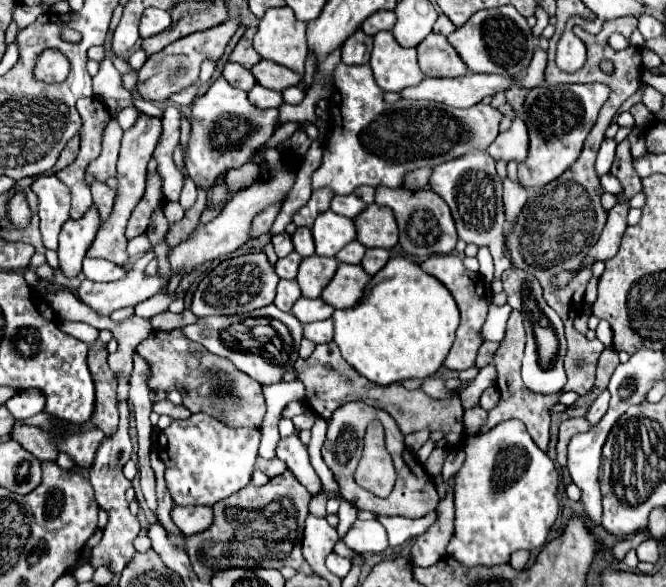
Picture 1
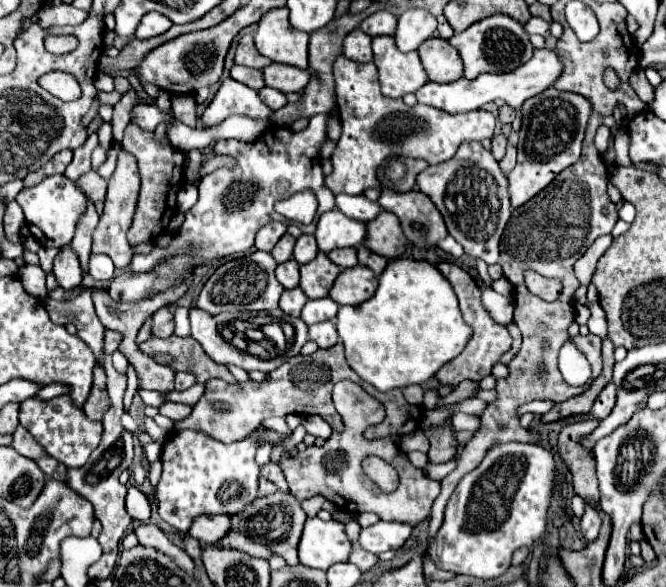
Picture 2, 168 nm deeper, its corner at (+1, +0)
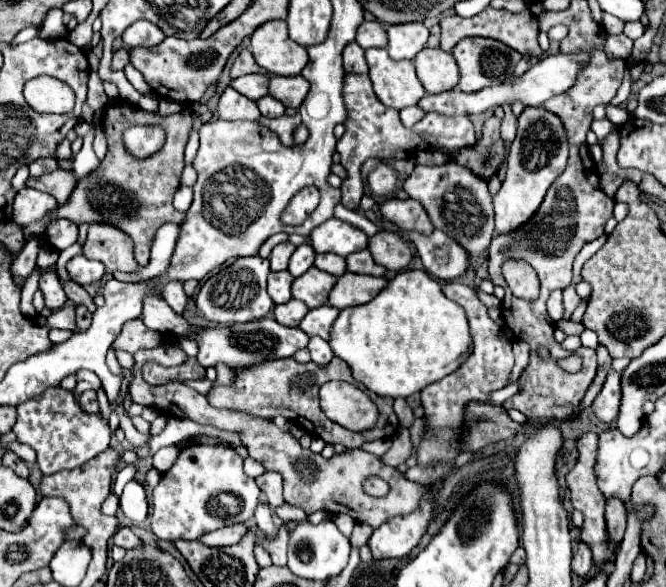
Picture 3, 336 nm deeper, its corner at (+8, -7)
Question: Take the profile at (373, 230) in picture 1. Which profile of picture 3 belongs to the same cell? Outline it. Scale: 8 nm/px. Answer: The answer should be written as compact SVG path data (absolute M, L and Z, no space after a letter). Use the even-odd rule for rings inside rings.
M379 231L369 239L367 249L371 251L375 263L383 265L389 271L401 271L411 261L409 247L401 241L399 235L389 231Z

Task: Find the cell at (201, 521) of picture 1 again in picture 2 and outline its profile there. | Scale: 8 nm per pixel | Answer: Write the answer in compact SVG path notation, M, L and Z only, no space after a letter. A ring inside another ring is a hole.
M198 516L190 528L190 536L200 544L216 544L230 532L230 516Z

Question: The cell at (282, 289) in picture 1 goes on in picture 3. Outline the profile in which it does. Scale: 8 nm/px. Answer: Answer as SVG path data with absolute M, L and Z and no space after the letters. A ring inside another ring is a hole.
M287 301L283 305L275 305L275 319L281 323L281 325L287 325L287 327L297 327L299 321L305 317L307 313L307 305L303 301Z

